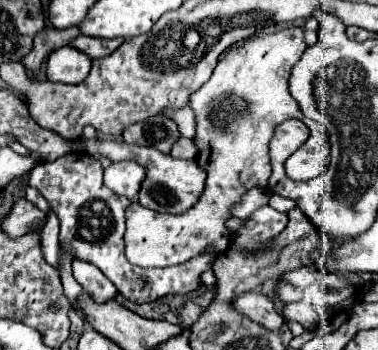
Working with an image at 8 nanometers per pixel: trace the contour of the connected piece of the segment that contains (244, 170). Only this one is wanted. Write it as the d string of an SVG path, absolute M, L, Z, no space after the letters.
M288 26L274 34L256 34L242 42L236 42L228 48L224 58L218 62L212 78L190 96L190 108L196 116L196 134L194 144L198 148L196 162L206 172L206 186L202 190L202 198L198 202L182 212L182 214L168 214L168 212L154 212L148 208L142 208L140 204L132 204L126 210L126 258L140 266L140 268L164 268L164 266L176 266L184 264L190 258L196 258L208 248L215 248L219 254L224 254L226 248L230 248L234 232L226 228L226 222L232 218L232 206L236 206L242 196L252 188L266 188L270 178L270 158L268 158L268 142L276 130L278 124L290 118L302 118L302 112L294 98L288 92L288 76L292 66L298 62L298 58L304 54L306 42L304 42L304 30L300 26Z

